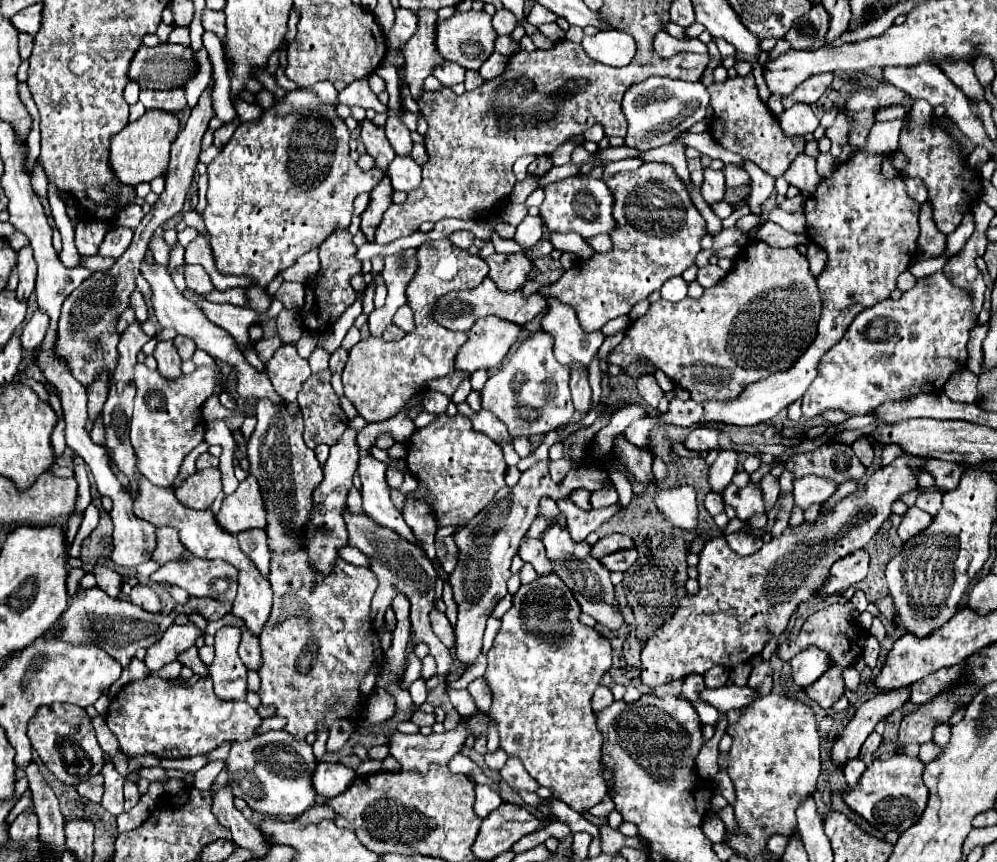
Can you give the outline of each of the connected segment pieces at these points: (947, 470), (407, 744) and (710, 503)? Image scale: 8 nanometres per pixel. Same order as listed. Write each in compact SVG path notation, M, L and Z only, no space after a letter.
M929 459L925 463L925 471L929 475L935 477L935 487L951 491L957 487L959 477L963 473L963 467L957 463L949 463L949 461L939 461L939 459Z
M457 727L449 733L431 733L431 735L405 735L393 731L389 735L389 755L393 755L403 769L417 769L425 773L429 763L447 763L455 753L459 753L465 743L465 727Z
M709 493L707 497L705 497L705 509L707 509L707 513L711 515L711 517L715 517L717 513L721 513L723 511L723 499L721 499L721 495L717 495L717 493Z

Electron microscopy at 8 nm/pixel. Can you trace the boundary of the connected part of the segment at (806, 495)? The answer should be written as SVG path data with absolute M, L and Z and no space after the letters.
M801 477L797 479L797 489L795 489L795 505L807 509L811 503L825 503L833 493L837 491L837 483L831 479L821 479L821 477Z

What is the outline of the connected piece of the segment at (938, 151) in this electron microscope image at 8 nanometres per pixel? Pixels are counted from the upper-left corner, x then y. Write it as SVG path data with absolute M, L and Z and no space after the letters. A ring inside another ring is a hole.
M917 99L909 113L909 129L899 137L899 151L907 157L903 177L921 179L929 193L929 203L933 207L933 221L943 235L949 235L957 229L963 219L963 207L971 207L977 195L977 177L981 185L981 173L965 165L965 155L961 143L957 143L945 127L935 119L935 109L925 101ZM933 117L933 119L931 119Z

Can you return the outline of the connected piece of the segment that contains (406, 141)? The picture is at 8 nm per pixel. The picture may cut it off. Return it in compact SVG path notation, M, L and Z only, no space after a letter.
M403 107L387 113L389 117L387 117L387 123L385 123L385 135L387 135L391 147L397 155L409 155L413 143L411 143L411 137L409 137L409 129L405 127L405 123L399 117L401 111L403 111Z

